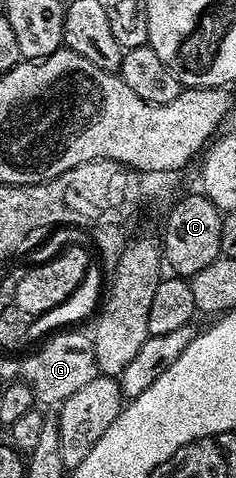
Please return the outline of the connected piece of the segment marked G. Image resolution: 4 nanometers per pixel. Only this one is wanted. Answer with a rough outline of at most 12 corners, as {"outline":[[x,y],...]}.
{"outline":[[58,330],[22,364],[39,405],[99,375],[94,341]]}

